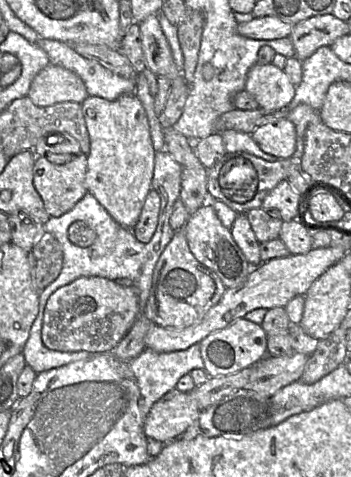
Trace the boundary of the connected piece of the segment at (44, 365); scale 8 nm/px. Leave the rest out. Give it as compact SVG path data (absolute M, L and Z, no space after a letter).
M36 317L30 329L29 338L22 351L26 365L31 367L35 373L38 374L65 366L71 362L87 360L94 355L86 351L60 352L49 350L44 346L41 339L42 325L43 320Z

